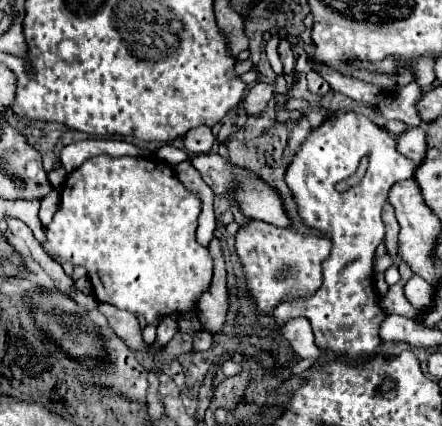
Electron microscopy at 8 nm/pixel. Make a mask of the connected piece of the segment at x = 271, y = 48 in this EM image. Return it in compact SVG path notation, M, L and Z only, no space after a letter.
M273 35L265 46L265 53L273 71L278 75L284 75L283 65L277 51L278 44L279 36Z

